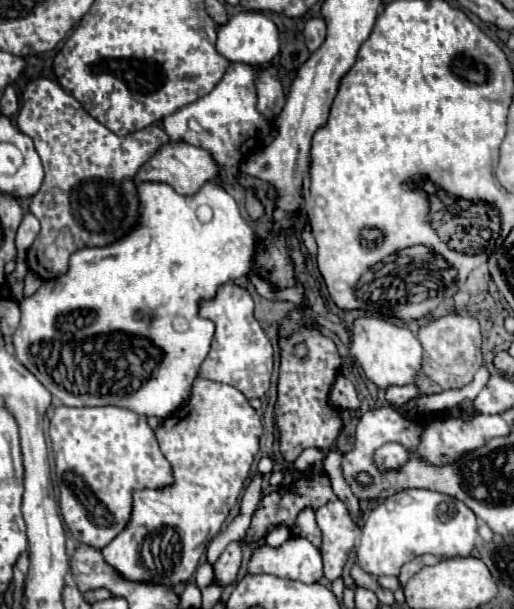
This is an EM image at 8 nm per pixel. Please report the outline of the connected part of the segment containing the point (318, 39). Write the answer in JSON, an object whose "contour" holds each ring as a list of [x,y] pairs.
{"contour":[[[309,19],[305,23],[305,29],[303,29],[303,37],[307,41],[307,47],[309,51],[315,51],[323,45],[325,37],[327,37],[327,25],[323,19]]]}

